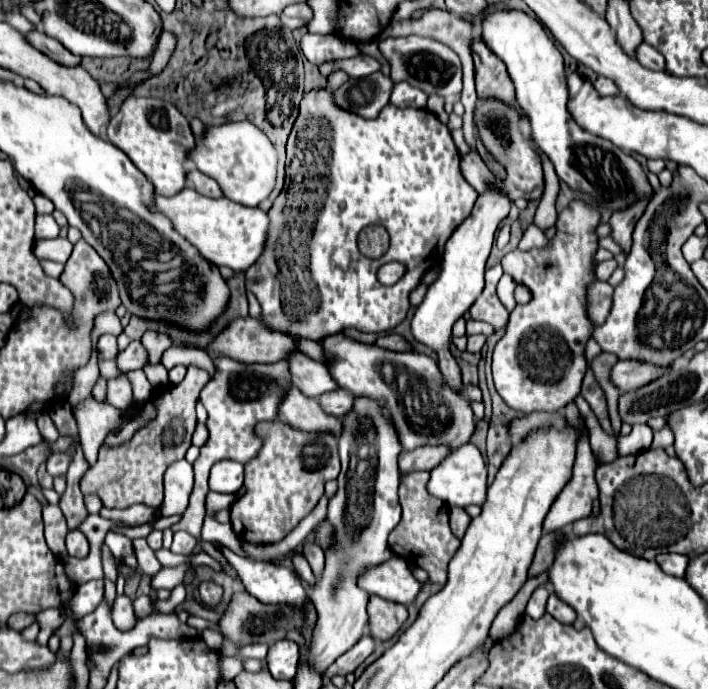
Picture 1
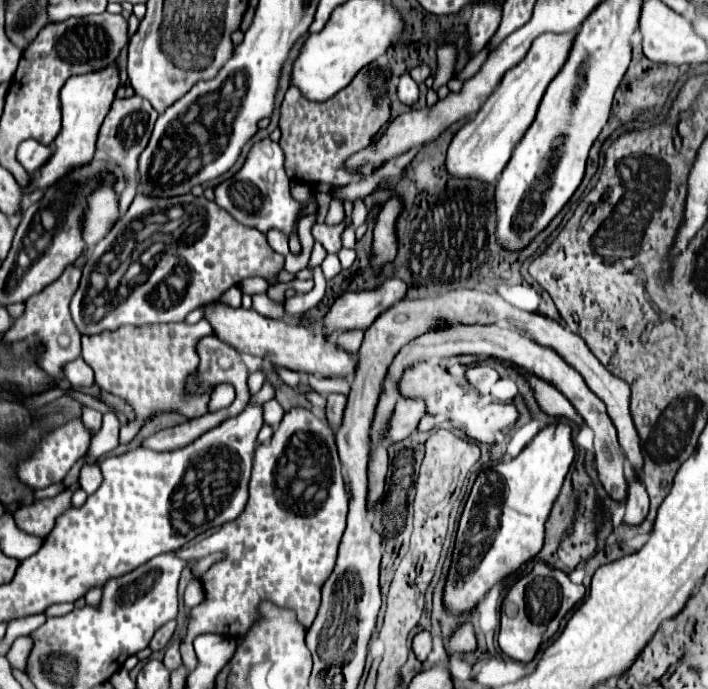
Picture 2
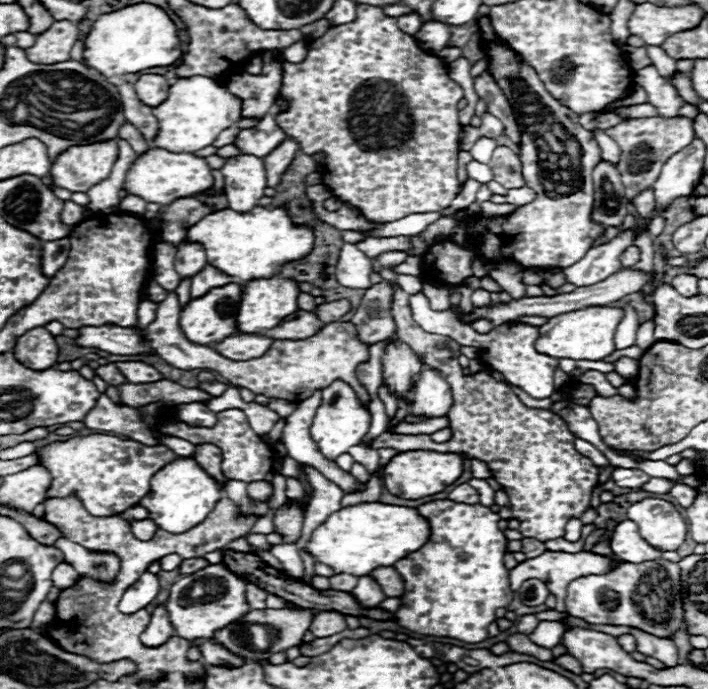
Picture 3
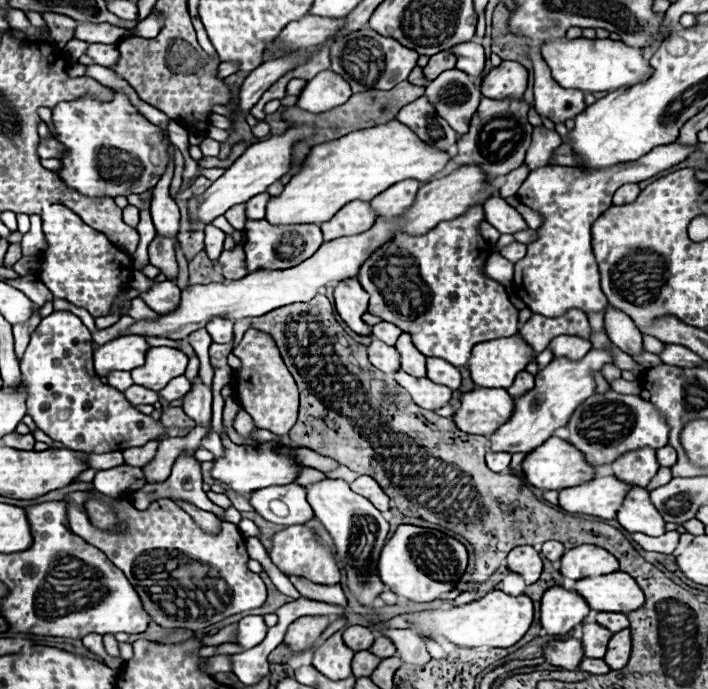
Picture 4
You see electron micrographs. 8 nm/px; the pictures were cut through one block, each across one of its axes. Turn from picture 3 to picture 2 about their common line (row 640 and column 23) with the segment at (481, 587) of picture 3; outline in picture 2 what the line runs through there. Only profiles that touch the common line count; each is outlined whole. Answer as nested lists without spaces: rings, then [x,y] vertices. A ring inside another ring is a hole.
[[[72,420],[66,426],[62,426],[42,438],[36,454],[30,460],[20,462],[18,478],[24,480],[24,484],[28,484],[32,488],[46,488],[50,484],[58,484],[64,480],[64,476],[74,466],[74,462],[86,454],[88,446],[90,446],[90,432],[84,428],[82,420]]]

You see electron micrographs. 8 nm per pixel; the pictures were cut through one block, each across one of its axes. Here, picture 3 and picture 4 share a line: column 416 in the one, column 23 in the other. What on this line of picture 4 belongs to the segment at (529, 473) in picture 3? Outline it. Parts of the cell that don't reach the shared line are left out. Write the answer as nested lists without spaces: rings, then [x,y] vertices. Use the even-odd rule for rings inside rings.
[[[38,310],[32,314],[30,322],[26,322],[26,324],[14,324],[14,350],[16,350],[16,358],[18,358],[18,360],[22,358],[26,346],[28,346],[28,342],[30,342],[30,336],[32,336],[32,332],[36,330],[38,324],[40,324],[40,314],[38,314]],[[12,432],[3,438],[4,445],[18,450],[33,450],[35,439],[31,433],[21,435]]]

